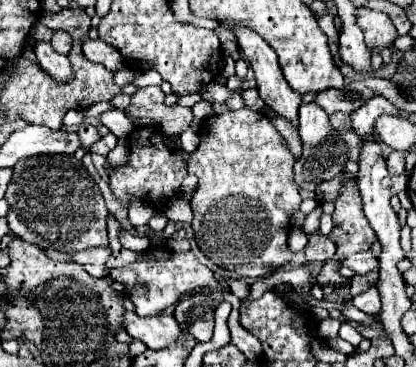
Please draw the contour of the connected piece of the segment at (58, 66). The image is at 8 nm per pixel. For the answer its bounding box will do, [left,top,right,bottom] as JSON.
[34,40,72,82]

